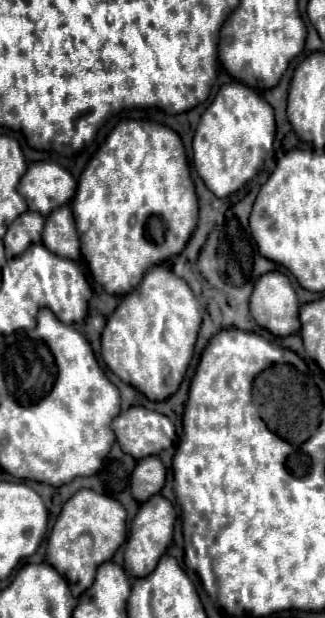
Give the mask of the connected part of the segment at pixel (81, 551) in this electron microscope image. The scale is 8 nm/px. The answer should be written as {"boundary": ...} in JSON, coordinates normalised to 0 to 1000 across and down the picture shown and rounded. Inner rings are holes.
{"boundary":[[[255,790],[231,796],[188,822],[188,832],[175,835],[175,845],[163,848],[163,858],[145,874],[145,909],[188,926],[212,939],[218,958],[231,964],[249,964],[286,939],[298,919],[342,906],[354,890],[378,880],[391,861],[391,828],[372,819],[366,809],[305,799],[292,793]]]}

